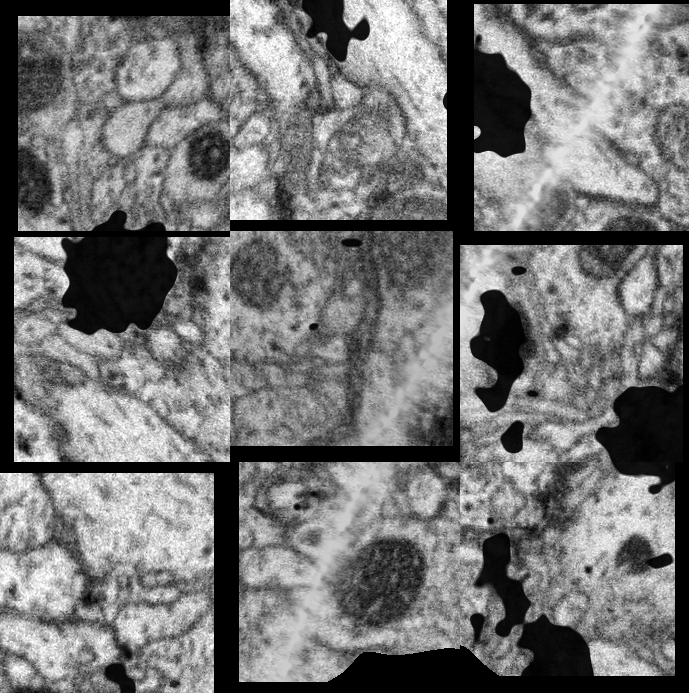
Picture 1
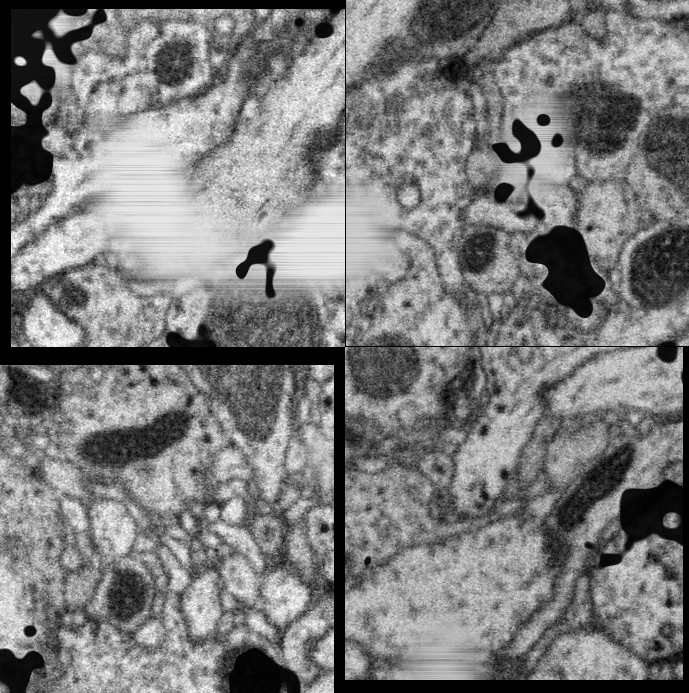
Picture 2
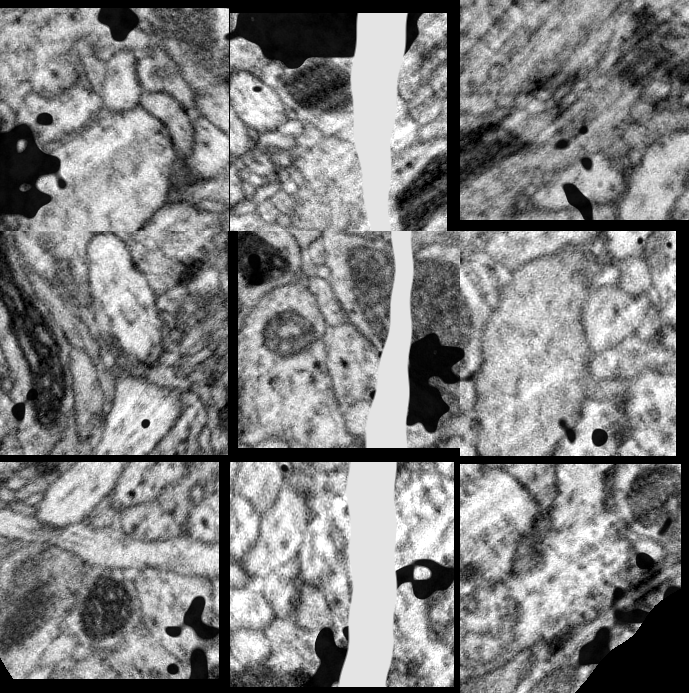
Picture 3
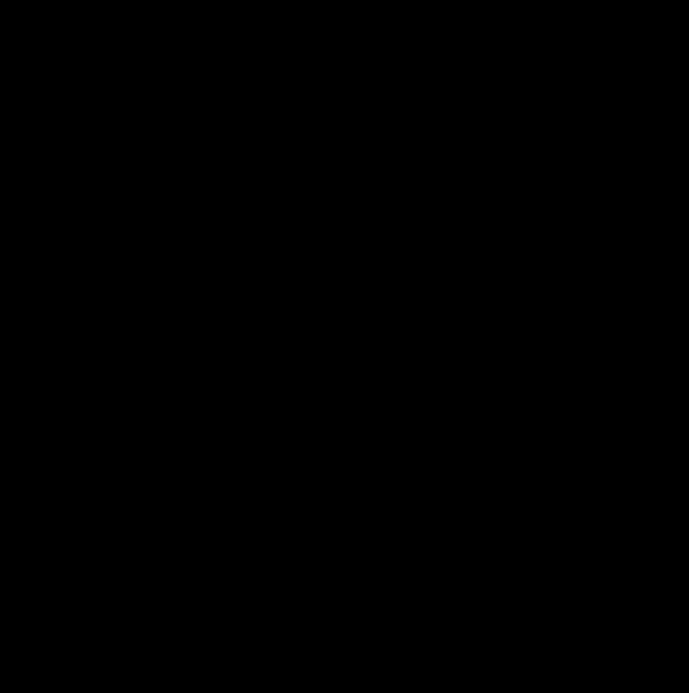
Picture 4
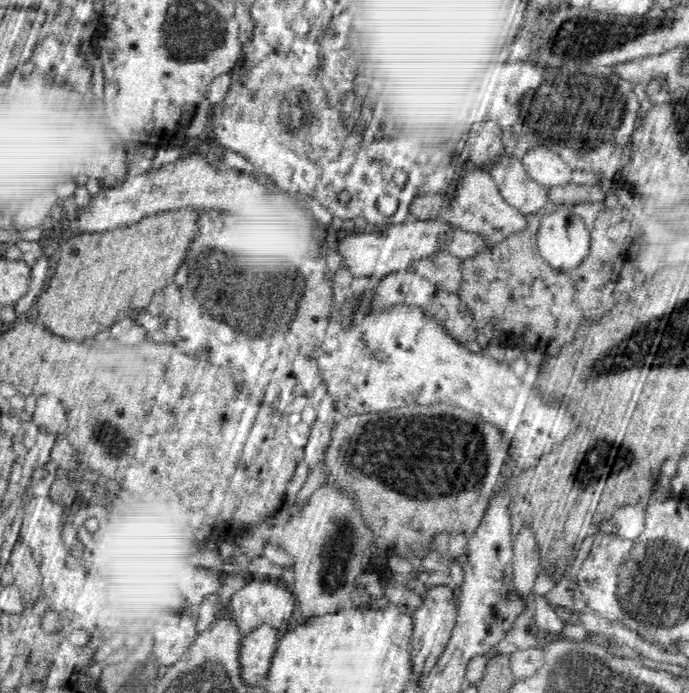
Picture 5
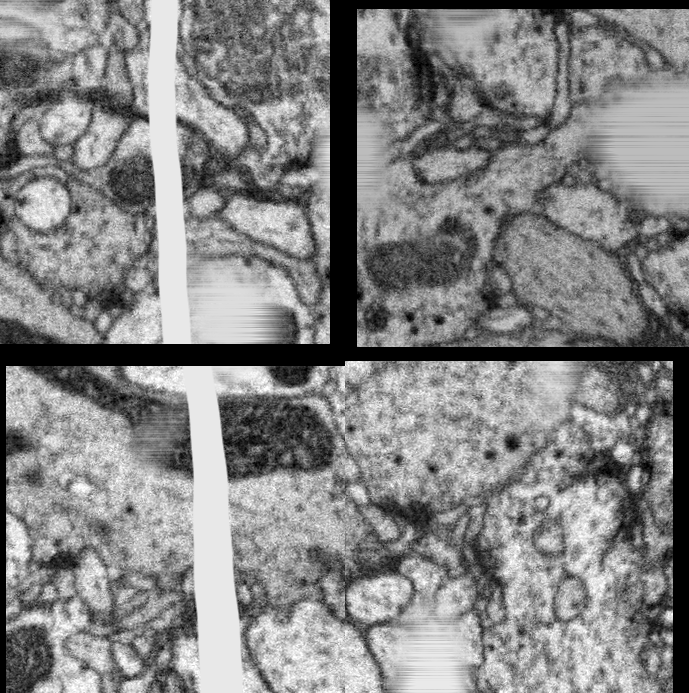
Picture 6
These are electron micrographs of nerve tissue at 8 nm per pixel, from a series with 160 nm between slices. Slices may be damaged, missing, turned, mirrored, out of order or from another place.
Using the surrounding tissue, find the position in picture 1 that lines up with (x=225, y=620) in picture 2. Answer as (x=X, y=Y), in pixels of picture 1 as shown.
(x=414, y=525)

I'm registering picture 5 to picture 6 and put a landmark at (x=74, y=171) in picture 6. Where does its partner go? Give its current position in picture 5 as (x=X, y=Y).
(x=532, y=210)

